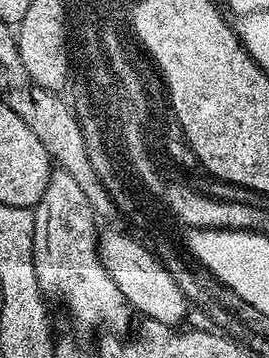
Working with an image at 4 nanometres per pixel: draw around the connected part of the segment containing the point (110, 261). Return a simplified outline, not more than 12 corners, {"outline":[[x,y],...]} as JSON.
{"outline":[[105,232],[98,255],[139,316],[185,324],[192,304],[146,243]]}

